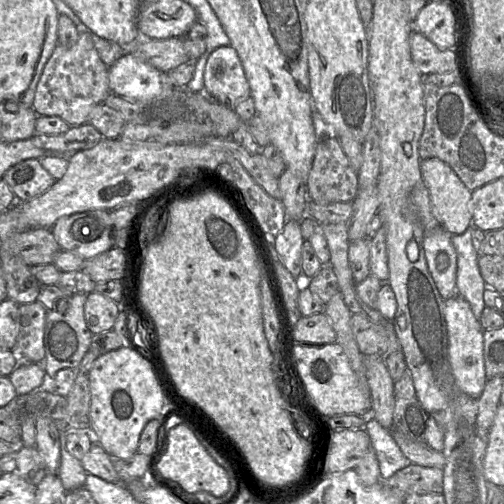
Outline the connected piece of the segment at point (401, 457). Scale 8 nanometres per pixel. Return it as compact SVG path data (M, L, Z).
M367 417L364 429L370 436L378 462L381 480L387 480L406 468L411 461L402 453L391 431L382 427L373 417Z

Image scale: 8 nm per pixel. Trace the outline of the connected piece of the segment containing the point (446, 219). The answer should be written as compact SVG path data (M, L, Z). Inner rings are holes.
M436 157L420 160L422 180L429 191L431 208L439 225L449 234L462 234L472 224L470 191L459 179L454 170Z

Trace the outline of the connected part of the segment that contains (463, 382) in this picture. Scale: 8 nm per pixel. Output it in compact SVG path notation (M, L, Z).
M458 294L445 300L445 320L448 354L455 382L463 393L471 398L478 398L487 382L484 363L484 329L474 316L469 303Z

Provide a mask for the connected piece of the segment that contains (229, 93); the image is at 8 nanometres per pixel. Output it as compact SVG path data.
M231 45L219 46L209 54L203 78L205 92L223 105L234 107L240 100L250 97L250 87L242 63Z

